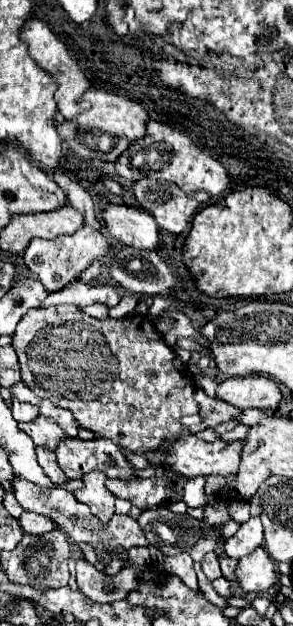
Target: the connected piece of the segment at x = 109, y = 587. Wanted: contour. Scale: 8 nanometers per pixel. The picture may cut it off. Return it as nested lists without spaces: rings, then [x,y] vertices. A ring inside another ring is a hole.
[[[86,559],[76,561],[76,581],[80,591],[84,591],[88,599],[100,601],[100,603],[125,599],[128,591],[132,593],[132,589],[134,591],[138,589],[136,573],[130,573],[128,567],[124,567],[116,575],[104,575],[104,573],[98,573],[94,565],[90,565]]]

